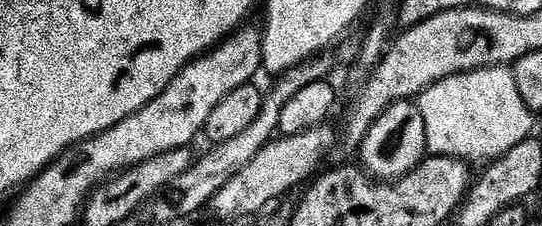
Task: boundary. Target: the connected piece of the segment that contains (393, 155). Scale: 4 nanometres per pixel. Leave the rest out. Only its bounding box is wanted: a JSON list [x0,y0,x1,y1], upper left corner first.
[358,101,428,180]

